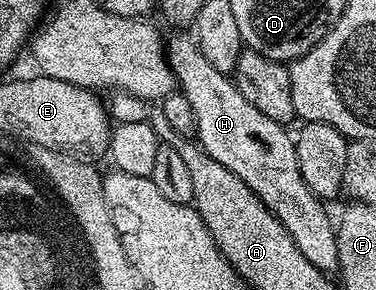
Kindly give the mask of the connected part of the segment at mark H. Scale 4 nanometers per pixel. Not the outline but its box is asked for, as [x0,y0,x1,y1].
[167,32,338,272]

